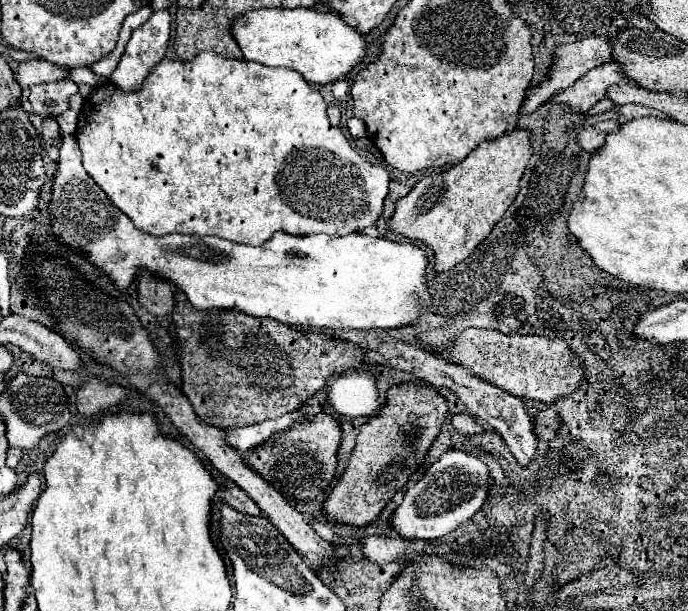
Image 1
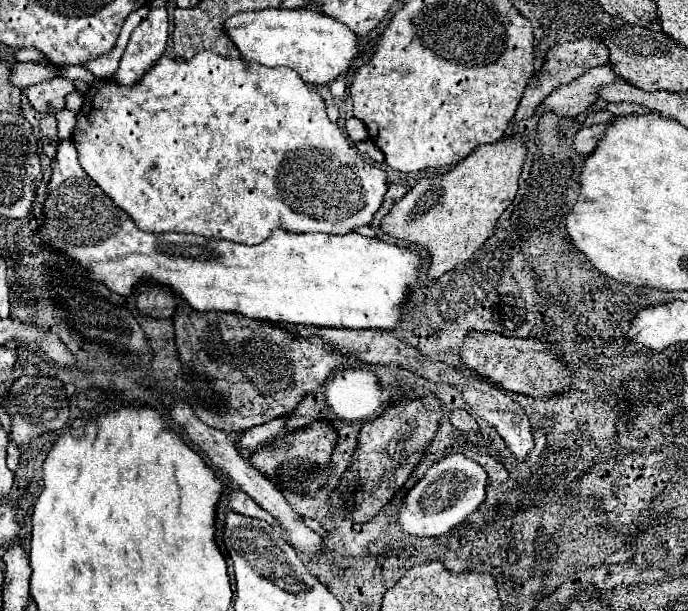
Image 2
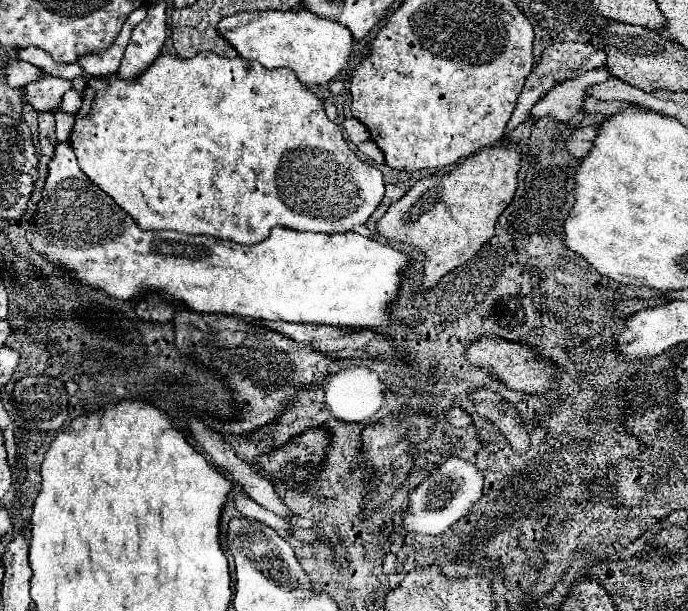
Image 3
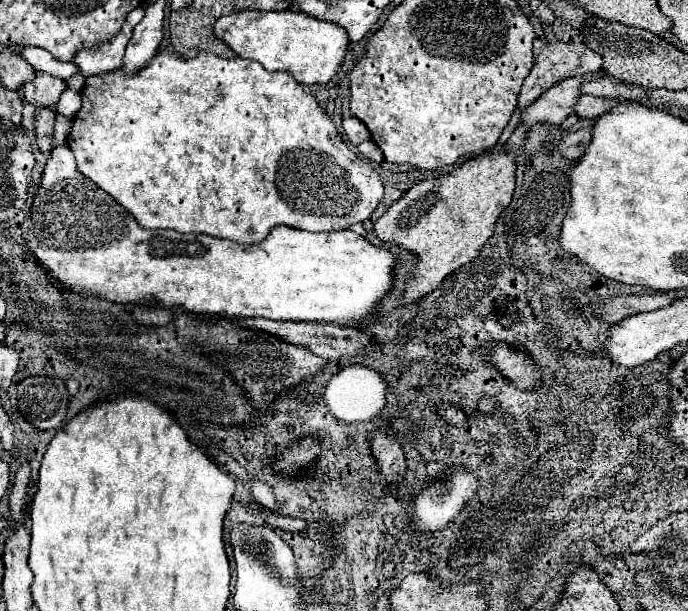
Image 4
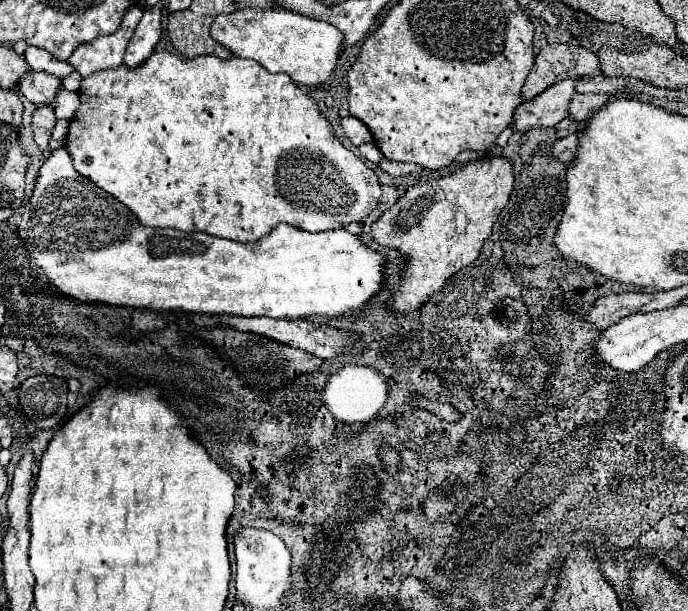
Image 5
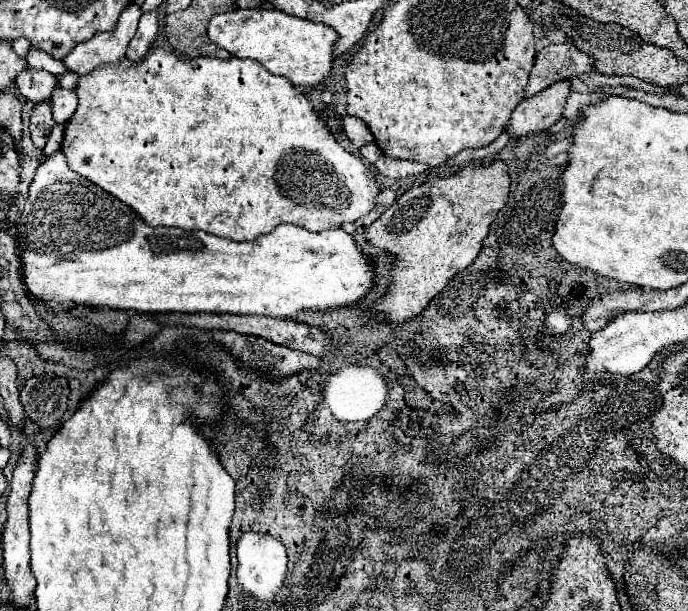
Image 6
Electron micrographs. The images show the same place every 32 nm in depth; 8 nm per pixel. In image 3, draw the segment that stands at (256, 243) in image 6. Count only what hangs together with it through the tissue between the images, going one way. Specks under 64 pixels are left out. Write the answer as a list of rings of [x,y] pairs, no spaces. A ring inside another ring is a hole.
[[[68,142],[58,144],[50,162],[48,162],[48,176],[44,182],[44,188],[40,192],[40,200],[36,204],[36,214],[26,222],[28,230],[26,230],[26,240],[30,242],[32,248],[36,248],[36,252],[46,258],[52,266],[62,270],[62,276],[78,282],[78,284],[86,284],[90,288],[102,290],[104,294],[108,294],[110,298],[118,298],[118,300],[132,300],[132,298],[142,298],[146,294],[156,292],[158,296],[162,296],[166,302],[182,302],[186,304],[190,310],[194,312],[202,312],[202,314],[228,314],[228,316],[242,316],[242,318],[264,318],[264,320],[286,320],[286,322],[302,322],[302,324],[332,324],[332,326],[340,326],[340,328],[374,328],[374,326],[384,326],[388,324],[390,318],[390,310],[388,304],[398,296],[398,288],[402,282],[402,272],[408,266],[410,258],[386,244],[378,244],[370,238],[364,238],[356,232],[344,232],[344,234],[312,234],[312,232],[296,232],[290,228],[272,228],[272,234],[254,246],[242,246],[230,240],[220,240],[220,238],[210,238],[210,236],[194,236],[194,234],[180,234],[174,230],[142,230],[138,228],[138,224],[134,222],[134,218],[124,212],[108,194],[104,194],[96,184],[92,184],[92,180],[88,180],[88,176],[84,176],[84,172],[78,168],[76,156],[72,152],[72,146]]]

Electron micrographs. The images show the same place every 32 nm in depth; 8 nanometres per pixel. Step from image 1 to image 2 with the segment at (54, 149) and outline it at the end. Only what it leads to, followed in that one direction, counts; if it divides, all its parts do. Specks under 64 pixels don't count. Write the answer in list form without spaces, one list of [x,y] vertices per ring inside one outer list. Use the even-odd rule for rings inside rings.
[[[44,114],[40,118],[40,142],[42,142],[42,152],[48,158],[54,158],[56,146],[58,146],[58,136],[56,136],[56,118],[54,114]]]

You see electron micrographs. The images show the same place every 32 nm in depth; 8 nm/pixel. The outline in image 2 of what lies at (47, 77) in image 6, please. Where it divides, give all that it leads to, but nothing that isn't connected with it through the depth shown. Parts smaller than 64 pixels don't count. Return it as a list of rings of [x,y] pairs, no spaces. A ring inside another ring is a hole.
[[[52,78],[44,80],[40,84],[28,86],[28,100],[32,108],[40,114],[56,114],[64,110],[64,98],[66,94],[74,92],[74,84],[66,78]]]

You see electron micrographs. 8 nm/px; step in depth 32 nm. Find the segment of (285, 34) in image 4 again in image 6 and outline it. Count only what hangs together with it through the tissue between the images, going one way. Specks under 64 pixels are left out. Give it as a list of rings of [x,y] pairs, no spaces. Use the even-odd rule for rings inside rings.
[[[254,8],[216,14],[208,24],[208,38],[236,58],[252,58],[268,72],[286,76],[294,86],[314,86],[320,84],[332,68],[336,32],[326,24],[288,16],[274,8]]]

